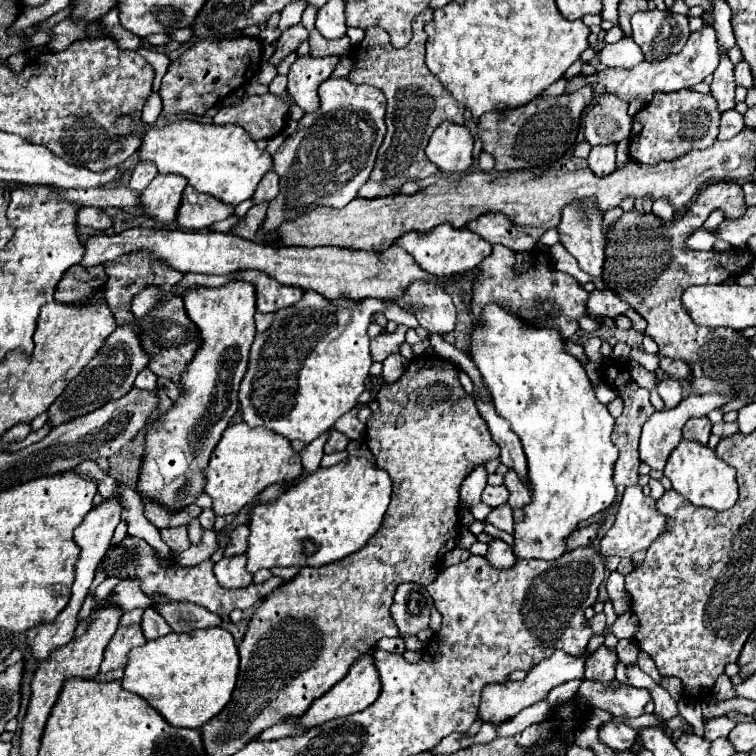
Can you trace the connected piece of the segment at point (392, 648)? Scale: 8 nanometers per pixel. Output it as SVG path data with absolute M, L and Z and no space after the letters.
M396 636L396 638L382 638L380 642L378 642L378 648L382 648L382 650L386 650L386 652L392 652L392 654L404 654L404 640L400 638L400 636Z

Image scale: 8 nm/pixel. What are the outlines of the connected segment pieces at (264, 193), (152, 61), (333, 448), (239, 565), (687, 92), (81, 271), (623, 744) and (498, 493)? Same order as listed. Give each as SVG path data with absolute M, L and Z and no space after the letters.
M272 170L272 174L266 174L256 190L256 194L252 196L252 204L260 204L260 202L272 202L278 196L278 174Z
M144 47L139 48L137 52L144 57L147 62L154 68L155 76L153 80L152 90L159 92L162 78L167 72L170 60L165 54L152 53L151 50Z
M332 430L330 432L330 438L324 444L324 454L332 454L332 452L338 452L338 450L346 450L346 446L348 446L348 438L342 432Z
M246 554L222 558L214 566L214 576L224 588L244 588L252 584L252 574L246 570Z
M684 88L676 92L658 92L652 100L634 116L630 132L630 156L640 164L658 164L676 160L690 150L708 148L718 134L720 112L716 100L710 94Z
M78 264L72 270L68 270L68 274L64 274L54 298L62 304L84 304L104 288L106 280L108 278L102 266L84 268Z
M606 722L602 726L602 742L614 750L630 750L636 740L636 730L622 722Z
M486 486L482 492L482 502L496 508L508 500L508 490L504 486Z

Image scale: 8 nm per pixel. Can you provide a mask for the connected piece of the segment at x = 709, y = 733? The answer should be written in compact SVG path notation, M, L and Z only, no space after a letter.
M728 716L710 718L710 720L705 723L704 737L712 742L712 740L716 740L716 738L720 738L720 736L728 736L734 726L736 726L736 722L730 720Z

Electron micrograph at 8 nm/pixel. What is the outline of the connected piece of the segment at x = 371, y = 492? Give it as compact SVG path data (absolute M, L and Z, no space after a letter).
M350 458L350 460L340 462L340 464L336 464L336 466L330 466L330 468L318 468L318 470L316 470L314 474L310 474L308 478L304 478L302 482L298 482L298 484L292 486L290 490L282 492L280 498L274 498L274 500L270 500L270 502L266 502L266 504L254 506L252 516L250 516L250 522L248 522L248 528L250 528L248 550L246 550L246 554L248 554L248 570L250 570L252 574L256 574L256 572L262 570L262 568L274 568L274 566L300 566L300 568L302 568L302 566L324 566L324 564L342 560L344 556L348 556L348 554L352 554L352 552L358 552L358 550L376 534L376 530L378 530L380 524L382 524L382 518L384 518L384 514L386 514L386 508L388 508L390 500L392 500L392 480L390 480L388 472L382 470L382 468L376 468L376 466L370 464L366 458Z

